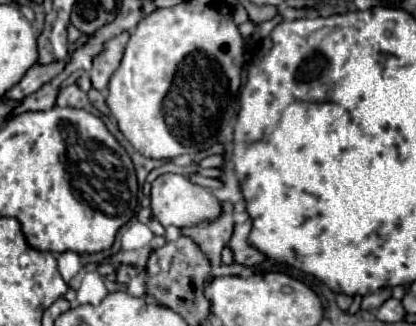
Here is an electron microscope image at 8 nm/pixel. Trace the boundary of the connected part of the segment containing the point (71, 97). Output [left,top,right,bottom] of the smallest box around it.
[57,84,89,108]

